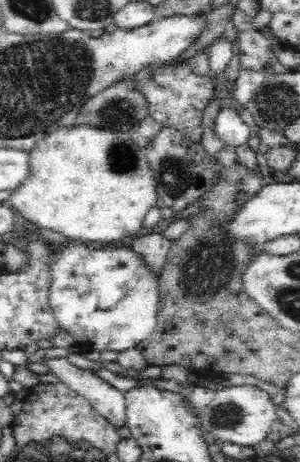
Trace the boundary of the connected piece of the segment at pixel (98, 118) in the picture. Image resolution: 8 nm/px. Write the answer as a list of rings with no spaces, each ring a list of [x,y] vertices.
[[[127,79],[86,99],[71,126],[89,125],[96,130],[130,133],[147,115],[145,97]]]

